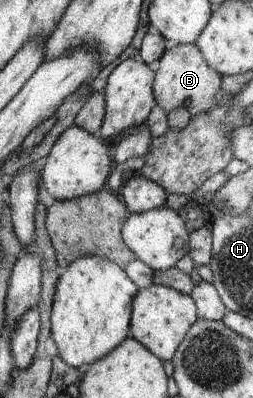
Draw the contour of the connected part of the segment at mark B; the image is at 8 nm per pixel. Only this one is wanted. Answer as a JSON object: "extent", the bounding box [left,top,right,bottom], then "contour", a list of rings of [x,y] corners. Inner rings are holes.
{"extent":[154,44,222,115],"contour":[[[178,44],[172,49],[166,49],[164,54],[156,63],[158,71],[154,81],[154,97],[157,103],[166,111],[186,107],[190,115],[198,113],[208,113],[222,99],[221,82],[222,76],[217,73],[209,63],[205,61],[205,55],[195,44]]]}

